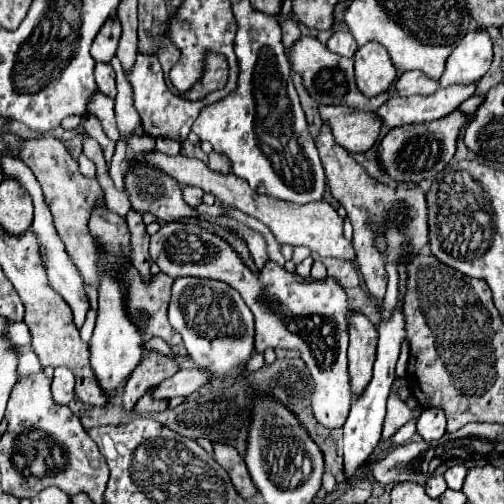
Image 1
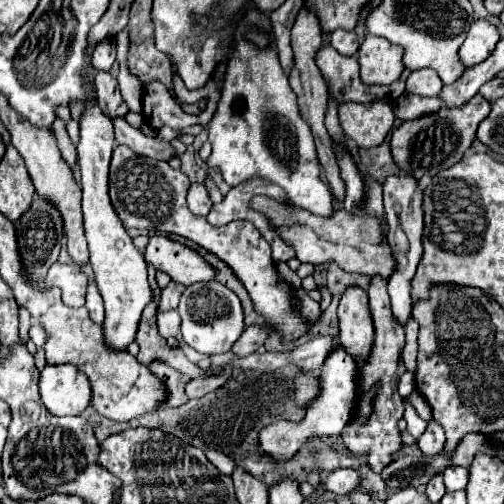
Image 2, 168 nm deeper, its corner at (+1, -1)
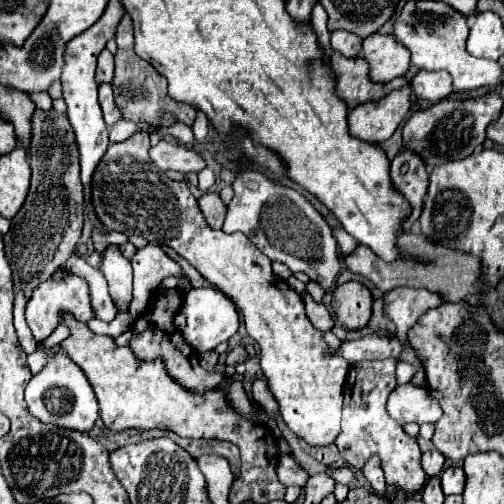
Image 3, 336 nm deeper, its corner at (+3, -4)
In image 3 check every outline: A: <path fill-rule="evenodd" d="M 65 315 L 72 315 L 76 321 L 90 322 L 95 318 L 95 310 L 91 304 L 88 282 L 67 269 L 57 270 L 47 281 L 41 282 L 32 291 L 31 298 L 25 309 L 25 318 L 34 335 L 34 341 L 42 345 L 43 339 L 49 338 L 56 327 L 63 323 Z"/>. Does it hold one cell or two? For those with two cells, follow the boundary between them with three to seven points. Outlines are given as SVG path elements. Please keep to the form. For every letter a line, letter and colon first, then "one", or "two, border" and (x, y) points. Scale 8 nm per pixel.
A: one

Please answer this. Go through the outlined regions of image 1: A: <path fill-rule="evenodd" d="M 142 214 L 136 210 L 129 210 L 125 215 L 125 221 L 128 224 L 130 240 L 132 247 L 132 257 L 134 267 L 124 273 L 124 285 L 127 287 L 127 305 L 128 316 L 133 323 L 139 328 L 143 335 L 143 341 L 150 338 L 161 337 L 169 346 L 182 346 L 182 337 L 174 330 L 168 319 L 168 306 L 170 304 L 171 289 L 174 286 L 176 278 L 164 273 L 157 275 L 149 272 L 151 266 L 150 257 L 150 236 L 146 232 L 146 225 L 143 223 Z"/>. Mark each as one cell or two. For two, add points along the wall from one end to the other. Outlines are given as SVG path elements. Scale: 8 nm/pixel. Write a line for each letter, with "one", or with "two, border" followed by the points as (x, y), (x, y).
A: two, border (134, 266), (140, 277), (146, 282), (153, 278)

